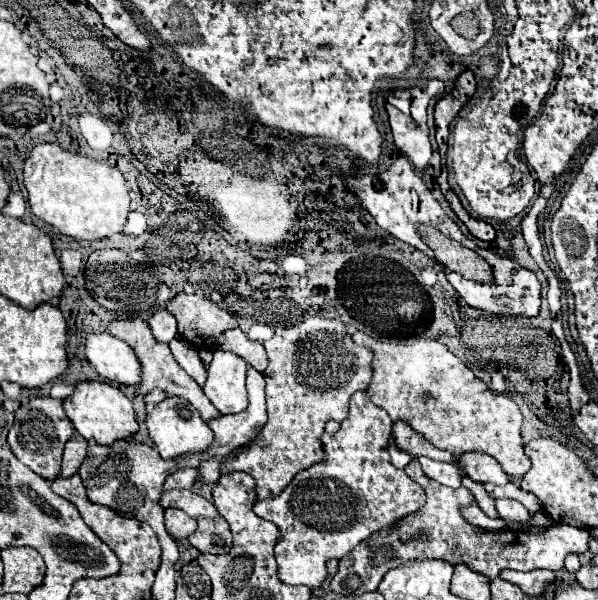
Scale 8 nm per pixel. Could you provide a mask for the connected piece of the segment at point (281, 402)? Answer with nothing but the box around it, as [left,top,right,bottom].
[220,318,372,500]

